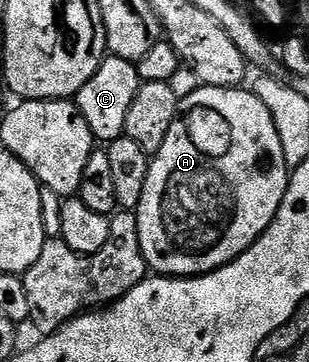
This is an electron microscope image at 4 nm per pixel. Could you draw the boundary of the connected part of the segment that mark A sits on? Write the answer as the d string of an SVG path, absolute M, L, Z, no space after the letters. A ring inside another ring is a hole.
M240 86L237 88L208 88L196 87L196 92L184 95L179 102L179 114L175 117L173 126L169 126L169 135L165 138L161 150L157 150L155 156L150 157L151 165L149 174L145 178L145 190L141 194L141 202L137 209L139 218L139 241L143 257L148 269L160 276L173 276L176 278L194 278L203 276L206 272L216 272L226 264L232 262L247 251L259 236L273 222L277 210L287 193L287 181L289 179L289 167L285 156L282 154L281 140L278 138L277 127L274 125L273 114L266 109L265 103L255 96L251 90Z

